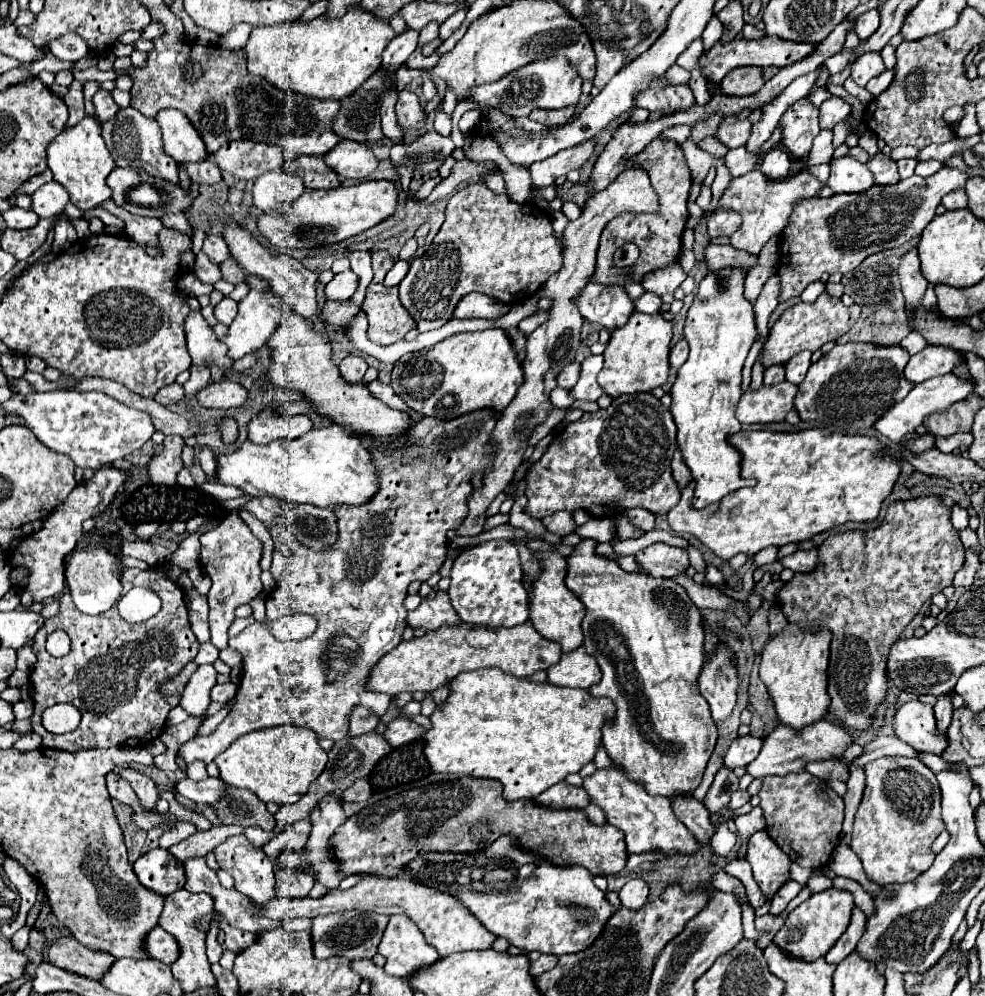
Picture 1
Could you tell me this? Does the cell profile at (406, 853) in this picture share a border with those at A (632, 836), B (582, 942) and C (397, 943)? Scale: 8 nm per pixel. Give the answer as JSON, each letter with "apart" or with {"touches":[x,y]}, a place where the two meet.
{"A":{"touches":[622,833]},"B":{"touches":[492,842]},"C":"apart"}

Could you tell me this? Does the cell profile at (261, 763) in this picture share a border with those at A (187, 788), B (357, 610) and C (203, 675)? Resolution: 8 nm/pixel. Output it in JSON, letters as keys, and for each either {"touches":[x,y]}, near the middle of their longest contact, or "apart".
{"A":{"touches":[224,780]},"B":{"touches":[266,728]},"C":"apart"}

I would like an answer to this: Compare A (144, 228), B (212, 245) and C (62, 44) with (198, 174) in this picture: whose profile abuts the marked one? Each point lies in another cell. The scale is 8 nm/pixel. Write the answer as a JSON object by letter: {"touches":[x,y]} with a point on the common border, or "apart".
{"A":"apart","B":"apart","C":"apart"}

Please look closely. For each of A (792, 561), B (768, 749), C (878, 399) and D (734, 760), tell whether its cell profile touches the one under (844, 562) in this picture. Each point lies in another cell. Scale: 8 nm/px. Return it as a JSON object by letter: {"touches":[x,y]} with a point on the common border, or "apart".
{"A":{"touches":[816,564]},"B":{"touches":[833,721]},"C":"apart","D":"apart"}

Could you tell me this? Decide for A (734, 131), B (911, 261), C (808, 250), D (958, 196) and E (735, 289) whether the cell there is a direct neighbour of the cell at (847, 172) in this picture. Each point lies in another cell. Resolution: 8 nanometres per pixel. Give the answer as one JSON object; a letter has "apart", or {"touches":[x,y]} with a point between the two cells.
{"A":"apart","B":"apart","C":{"touches":[855,192]},"D":"apart","E":"apart"}

